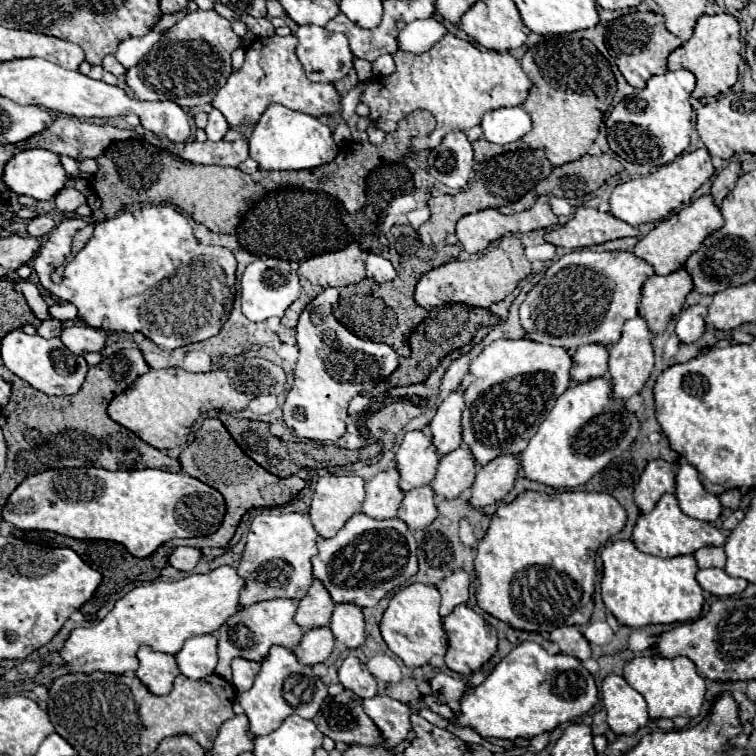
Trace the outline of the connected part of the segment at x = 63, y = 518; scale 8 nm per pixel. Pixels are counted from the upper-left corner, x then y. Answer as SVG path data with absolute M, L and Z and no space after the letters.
M62 468L26 478L10 494L2 518L20 530L52 530L78 540L118 542L132 556L146 558L172 538L214 534L224 512L222 494L186 472Z

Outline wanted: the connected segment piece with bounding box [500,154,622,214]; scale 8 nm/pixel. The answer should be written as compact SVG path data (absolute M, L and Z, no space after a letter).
M602 154L602 156L582 156L580 160L574 160L574 162L568 162L564 166L558 166L550 172L550 176L546 180L542 180L532 192L528 192L526 196L522 196L518 202L514 204L508 204L508 206L502 206L500 212L502 214L514 214L514 212L522 212L522 210L528 210L538 196L542 194L550 194L550 196L560 196L560 198L578 198L578 196L584 196L588 192L594 192L598 190L610 176L618 174L622 170L622 164L610 156L610 154Z

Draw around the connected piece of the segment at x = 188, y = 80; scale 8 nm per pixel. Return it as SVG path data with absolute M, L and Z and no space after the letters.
M214 10L186 14L162 34L162 38L134 68L128 68L126 86L138 100L172 100L180 106L210 104L232 74L230 54L238 46L240 38L232 32L230 22Z

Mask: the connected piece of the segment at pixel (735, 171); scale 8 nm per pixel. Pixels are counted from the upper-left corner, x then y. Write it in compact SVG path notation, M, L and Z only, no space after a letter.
M732 160L722 172L718 172L714 176L712 196L714 196L716 204L720 204L724 200L724 196L728 196L728 192L732 192L732 188L736 186L736 180L740 178L740 166L742 166L742 162Z

